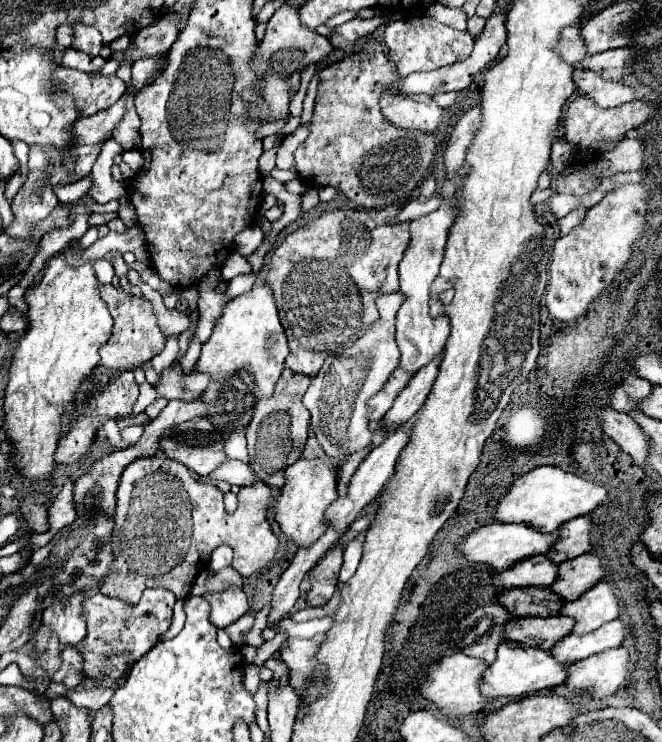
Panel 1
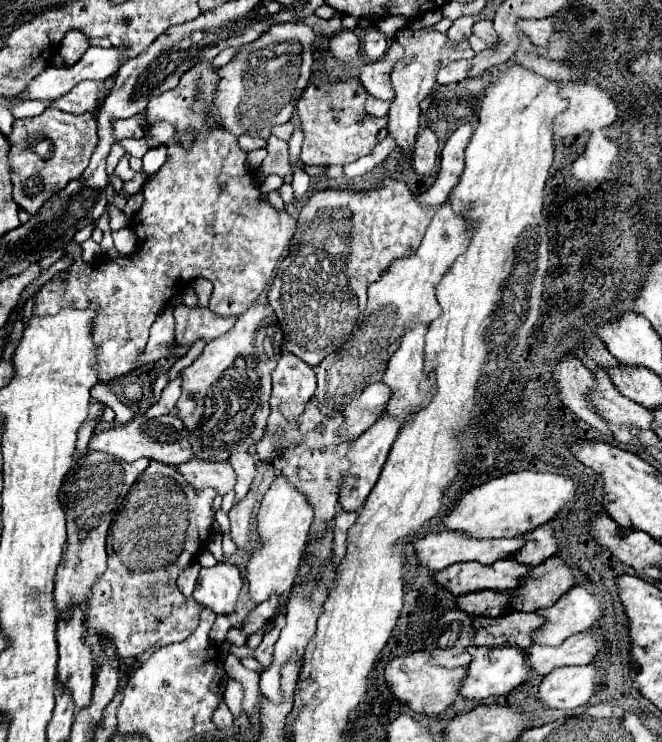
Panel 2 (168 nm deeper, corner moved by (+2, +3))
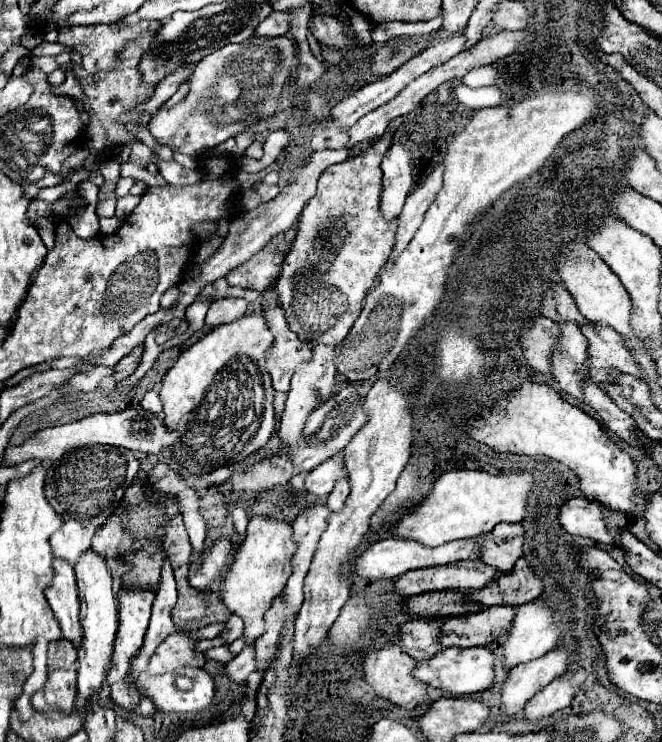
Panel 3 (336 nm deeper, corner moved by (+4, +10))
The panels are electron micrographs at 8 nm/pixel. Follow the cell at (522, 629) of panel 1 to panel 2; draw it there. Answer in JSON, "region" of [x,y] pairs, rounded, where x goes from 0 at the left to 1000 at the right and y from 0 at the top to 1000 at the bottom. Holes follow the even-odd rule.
{"region":[[[766,825],[751,833],[718,833],[715,846],[715,871],[784,871],[799,873],[802,871],[802,852],[814,846],[823,836],[808,825]]]}

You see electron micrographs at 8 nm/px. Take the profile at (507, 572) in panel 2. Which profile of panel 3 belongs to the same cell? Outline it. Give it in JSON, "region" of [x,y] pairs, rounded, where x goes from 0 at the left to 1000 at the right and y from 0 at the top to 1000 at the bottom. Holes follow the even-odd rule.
{"region":[[[721,753],[687,756],[675,761],[642,764],[633,770],[615,770],[612,775],[600,778],[597,794],[609,805],[648,799],[648,796],[715,796],[730,794],[736,786],[745,783],[751,767]]]}

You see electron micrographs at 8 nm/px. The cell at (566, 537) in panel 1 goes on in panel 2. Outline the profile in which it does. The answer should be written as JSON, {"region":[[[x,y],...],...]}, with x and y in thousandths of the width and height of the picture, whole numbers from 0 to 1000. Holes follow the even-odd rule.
{"region":[[[820,706],[817,712],[796,717],[790,722],[790,728],[793,728],[793,733],[784,739],[784,744],[775,747],[775,752],[799,765],[805,765],[808,760],[817,760],[829,749],[838,749],[844,741],[844,730],[829,706]]]}

